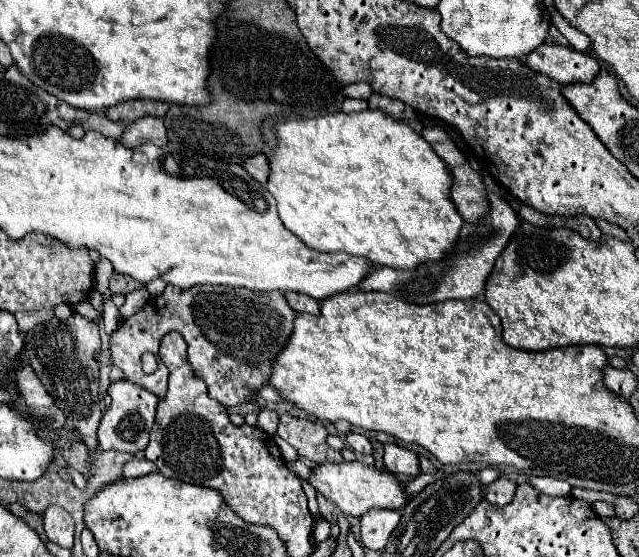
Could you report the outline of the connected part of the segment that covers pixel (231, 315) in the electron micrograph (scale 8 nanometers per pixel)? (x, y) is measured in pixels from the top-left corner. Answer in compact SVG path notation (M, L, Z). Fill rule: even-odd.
M166 285L164 293L156 297L156 301L148 301L142 311L132 315L130 319L120 325L120 329L110 337L110 355L112 365L120 367L124 373L124 379L140 385L142 389L152 391L156 397L164 397L168 391L168 367L158 359L158 347L164 335L178 331L186 345L188 345L188 361L192 363L192 371L198 379L204 379L208 387L208 397L216 399L224 407L234 407L240 403L250 401L256 391L268 383L268 377L272 373L272 359L278 355L278 351L284 347L284 341L292 333L292 321L296 317L296 311L292 311L280 291L250 291L250 289L234 289L234 287L212 287L212 285L198 285L192 289L180 289L174 285ZM144 353L154 353L158 359L158 369L152 375L144 377L144 371L140 367L140 357Z

